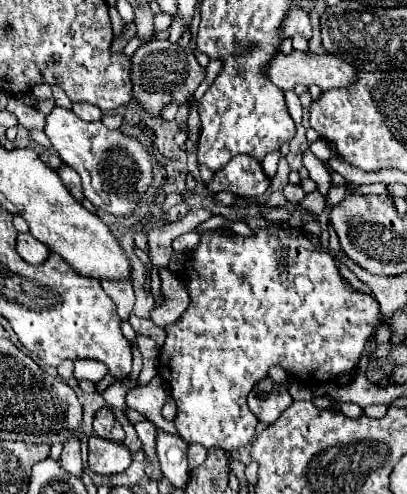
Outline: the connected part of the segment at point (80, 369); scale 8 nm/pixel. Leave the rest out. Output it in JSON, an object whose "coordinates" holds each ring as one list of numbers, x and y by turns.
{"coordinates":[[90,359,74,361,74,379,76,381,96,383,96,379,102,379,106,375,106,371,108,371,108,367,104,367,104,363,96,363]]}

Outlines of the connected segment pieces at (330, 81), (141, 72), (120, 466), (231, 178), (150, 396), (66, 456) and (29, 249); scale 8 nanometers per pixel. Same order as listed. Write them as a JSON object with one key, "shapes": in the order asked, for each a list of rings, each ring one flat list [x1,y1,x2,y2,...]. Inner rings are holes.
{"shapes":[[[292,51,290,55,284,55,284,53,276,55,272,59,272,63,268,65,266,75,282,91,294,89,296,85,306,85,306,87,318,85,322,91,330,91,330,89,342,89,342,87,354,85,358,79,358,69,352,67,352,63,348,63,336,55,330,55,330,53,316,55,312,51]],[[154,39,154,41,142,45,132,55,132,85,134,85,134,97,152,115,160,115,162,105,166,105,170,101,176,101,178,105,184,105,188,101,188,97,198,89,198,85,202,83,204,75,206,75,206,71,198,65,194,53,188,51,186,47,180,47,178,43]],[[92,435,88,439,88,469,98,475,116,475,128,469,132,453,126,445]],[[236,155,236,159,230,159,210,181,204,181,204,187,212,193,230,191,238,197,262,197,268,193,270,181,256,159]],[[156,375,148,385,130,389,128,395,126,395,126,403,148,419,148,417,152,417,156,411,162,409,162,405,166,403,168,397,170,397,170,395,168,395,166,383,160,379,160,375]],[[70,439,64,443,62,449,62,457,60,457,60,465,64,467,64,471,72,473,72,475,82,475,82,459,80,459,80,443,76,439]],[[22,233,18,235,18,253,26,263,40,265,48,259,50,249,44,247,44,243,40,243,32,233]]]}

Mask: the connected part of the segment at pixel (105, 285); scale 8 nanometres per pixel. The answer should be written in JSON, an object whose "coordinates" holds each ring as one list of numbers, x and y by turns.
{"coordinates":[[102,281,102,289,110,295,110,299,114,299,118,315,122,319,128,319,128,315,132,313,132,307,134,307,132,285,126,281]]}

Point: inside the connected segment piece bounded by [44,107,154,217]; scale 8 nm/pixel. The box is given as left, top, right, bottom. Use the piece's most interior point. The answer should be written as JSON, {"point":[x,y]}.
{"point":[116,169]}

